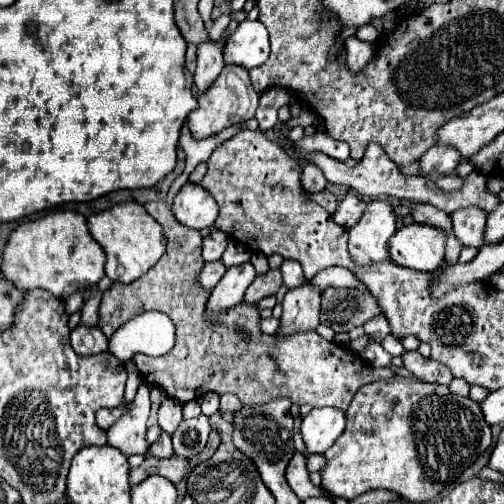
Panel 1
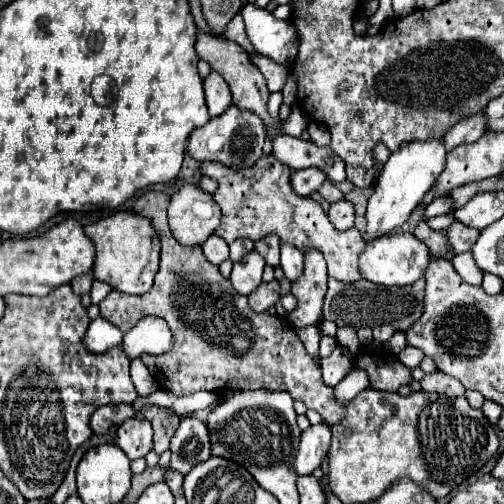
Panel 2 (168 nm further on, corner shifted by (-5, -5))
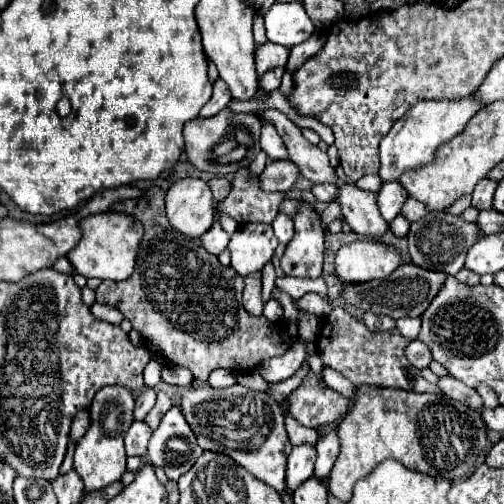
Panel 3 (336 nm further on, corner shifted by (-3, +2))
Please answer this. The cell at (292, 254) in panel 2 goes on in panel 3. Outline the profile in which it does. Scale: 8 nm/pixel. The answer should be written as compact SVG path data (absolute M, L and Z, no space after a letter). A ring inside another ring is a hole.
M278 211L276 219L272 221L272 227L274 227L274 233L276 233L278 241L284 243L284 245L288 245L290 239L294 237L294 223L292 223L292 217L286 215L286 213L282 213L282 211Z

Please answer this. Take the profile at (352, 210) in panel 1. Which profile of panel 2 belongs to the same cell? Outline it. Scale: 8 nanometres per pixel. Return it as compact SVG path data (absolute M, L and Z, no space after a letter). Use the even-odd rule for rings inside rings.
M340 200L330 206L328 218L336 230L348 230L354 226L354 206L348 200Z

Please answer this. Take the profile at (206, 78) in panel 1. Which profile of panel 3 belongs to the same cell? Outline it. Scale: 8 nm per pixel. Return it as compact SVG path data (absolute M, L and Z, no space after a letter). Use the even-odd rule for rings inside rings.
M222 79L214 81L214 93L212 93L212 99L202 107L200 117L214 117L214 115L220 113L230 101L232 101L232 99L230 99L228 85L222 83Z

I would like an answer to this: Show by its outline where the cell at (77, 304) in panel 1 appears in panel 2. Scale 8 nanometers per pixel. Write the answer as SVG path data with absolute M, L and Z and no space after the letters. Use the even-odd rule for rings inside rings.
M78 276L78 278L74 278L72 280L72 290L76 292L76 296L84 296L84 294L88 294L90 292L90 286L92 286L92 276Z

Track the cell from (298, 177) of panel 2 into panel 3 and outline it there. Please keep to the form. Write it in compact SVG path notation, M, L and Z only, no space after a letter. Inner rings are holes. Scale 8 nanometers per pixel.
M288 159L268 161L266 169L260 175L260 189L264 191L288 191L298 179L300 171Z

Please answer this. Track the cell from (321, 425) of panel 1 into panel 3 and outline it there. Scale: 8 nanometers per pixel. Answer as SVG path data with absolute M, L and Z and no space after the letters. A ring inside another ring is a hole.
M298 445L288 455L288 469L286 469L286 489L292 493L292 489L298 489L302 481L310 479L314 475L314 459L316 449L310 445Z

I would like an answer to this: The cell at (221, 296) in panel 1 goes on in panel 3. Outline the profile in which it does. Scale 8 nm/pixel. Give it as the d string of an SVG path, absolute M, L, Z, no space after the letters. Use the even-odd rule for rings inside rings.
M246 223L240 225L232 235L228 249L232 253L232 267L236 273L246 277L252 271L262 271L272 259L278 239L274 237L272 225Z

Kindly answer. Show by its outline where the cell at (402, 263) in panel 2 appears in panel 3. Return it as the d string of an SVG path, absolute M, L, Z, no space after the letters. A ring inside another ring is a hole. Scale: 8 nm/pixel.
M368 239L348 243L334 253L334 275L342 283L384 279L398 265L402 265L402 257L394 247Z

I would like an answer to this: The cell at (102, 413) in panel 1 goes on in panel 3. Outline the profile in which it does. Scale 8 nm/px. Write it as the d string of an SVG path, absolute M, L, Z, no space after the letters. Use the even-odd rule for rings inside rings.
M88 409L78 411L74 421L72 421L72 427L70 427L70 441L74 441L74 443L80 441L82 435L86 433L88 425L90 425L90 413L88 413Z

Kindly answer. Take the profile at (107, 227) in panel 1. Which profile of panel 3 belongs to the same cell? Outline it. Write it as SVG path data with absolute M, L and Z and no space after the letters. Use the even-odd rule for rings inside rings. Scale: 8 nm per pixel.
M104 211L96 215L88 215L80 221L82 229L82 239L78 245L66 255L68 261L72 263L74 273L84 275L86 279L96 277L96 279L110 279L110 281L124 281L126 277L132 275L134 265L136 265L136 255L138 255L138 245L140 245L140 229L136 221L128 215L116 213L116 211Z

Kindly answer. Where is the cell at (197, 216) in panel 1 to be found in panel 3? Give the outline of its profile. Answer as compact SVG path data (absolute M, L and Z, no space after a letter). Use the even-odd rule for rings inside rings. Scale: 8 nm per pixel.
M180 179L166 191L170 227L188 237L202 237L214 223L214 199L206 181Z

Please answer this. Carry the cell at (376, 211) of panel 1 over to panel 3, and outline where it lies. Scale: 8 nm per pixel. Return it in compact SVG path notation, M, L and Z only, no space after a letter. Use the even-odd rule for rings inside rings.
M472 95L462 99L434 99L434 101L420 101L416 103L402 119L398 119L392 127L392 131L382 139L380 143L380 177L382 181L398 181L400 175L408 169L416 169L420 165L426 165L434 159L436 149L440 143L450 141L454 135L462 133L462 129L468 125L468 121L482 109L482 101Z

